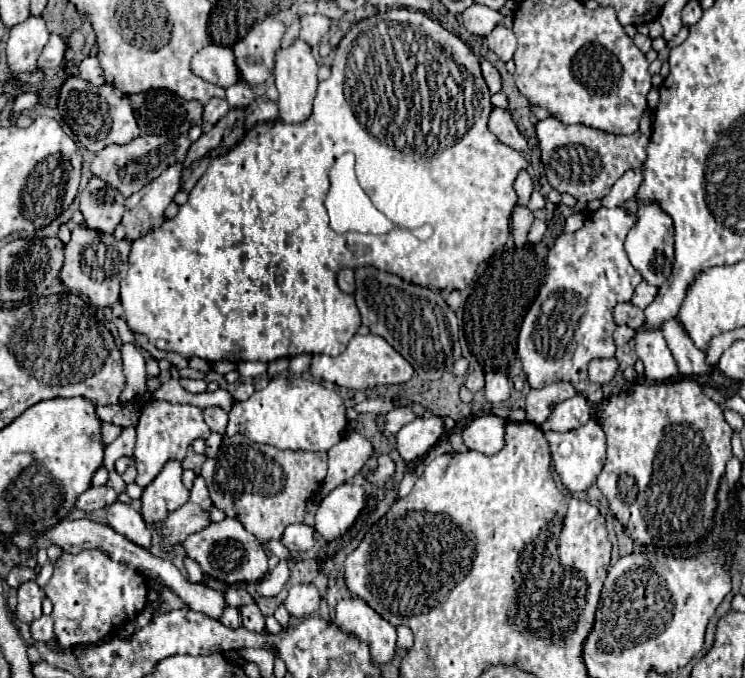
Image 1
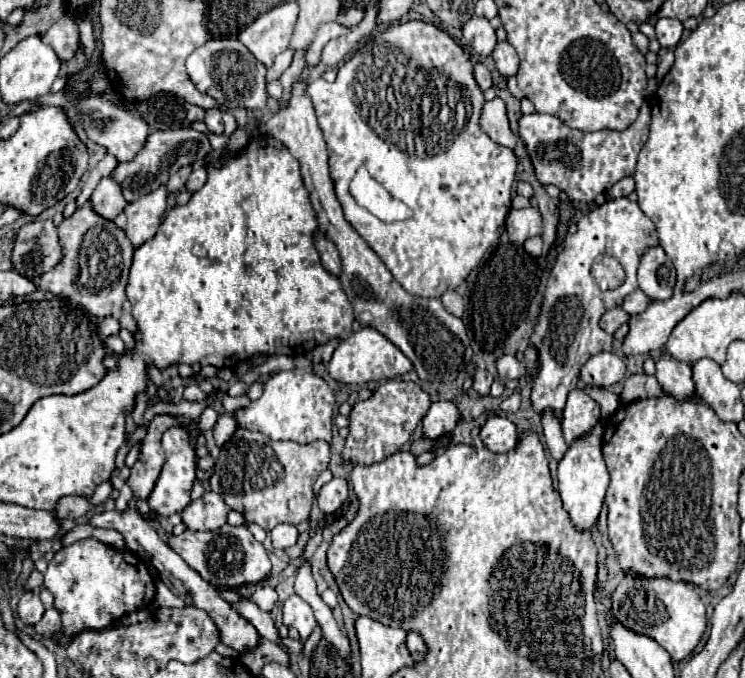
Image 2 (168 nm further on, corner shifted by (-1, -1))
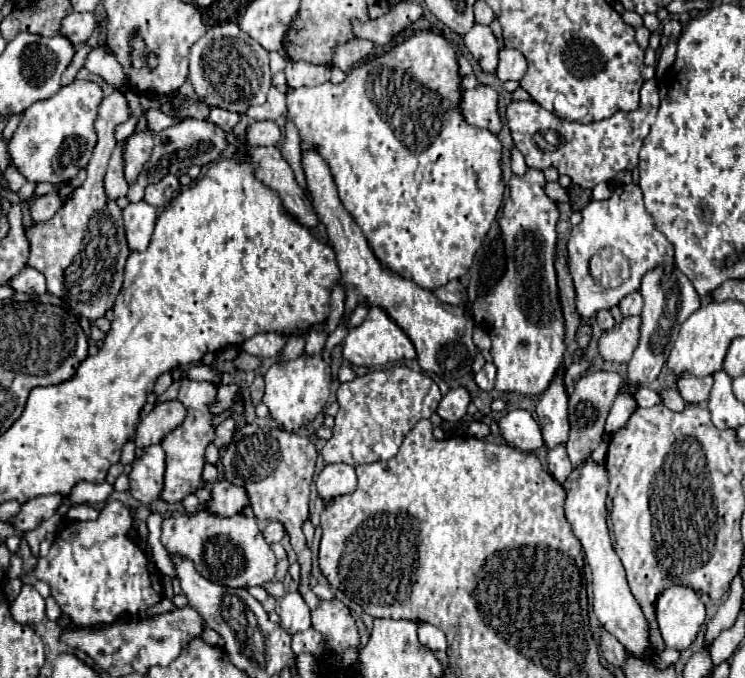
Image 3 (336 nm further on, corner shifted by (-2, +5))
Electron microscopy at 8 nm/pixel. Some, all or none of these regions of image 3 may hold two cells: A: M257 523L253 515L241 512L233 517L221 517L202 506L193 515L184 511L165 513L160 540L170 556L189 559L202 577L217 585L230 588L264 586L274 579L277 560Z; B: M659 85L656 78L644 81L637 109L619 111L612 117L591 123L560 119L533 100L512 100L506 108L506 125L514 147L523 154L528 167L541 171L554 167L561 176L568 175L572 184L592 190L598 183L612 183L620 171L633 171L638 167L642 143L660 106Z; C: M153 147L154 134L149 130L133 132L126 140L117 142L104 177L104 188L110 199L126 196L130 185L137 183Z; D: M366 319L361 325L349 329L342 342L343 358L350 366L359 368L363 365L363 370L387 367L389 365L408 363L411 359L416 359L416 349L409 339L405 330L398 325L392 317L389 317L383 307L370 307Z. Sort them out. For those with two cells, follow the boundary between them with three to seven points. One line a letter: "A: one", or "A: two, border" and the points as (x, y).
A: one
B: one
C: two, border (126, 140), (123, 148), (123, 175), (129, 186)
D: one

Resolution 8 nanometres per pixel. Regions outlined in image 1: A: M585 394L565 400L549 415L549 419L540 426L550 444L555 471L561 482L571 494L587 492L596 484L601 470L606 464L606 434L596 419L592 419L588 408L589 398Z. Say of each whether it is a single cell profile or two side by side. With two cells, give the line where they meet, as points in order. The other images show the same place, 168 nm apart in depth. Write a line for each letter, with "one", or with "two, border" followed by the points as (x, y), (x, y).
A: two, border (591, 419), (568, 431), (559, 432), (550, 429), (544, 431)

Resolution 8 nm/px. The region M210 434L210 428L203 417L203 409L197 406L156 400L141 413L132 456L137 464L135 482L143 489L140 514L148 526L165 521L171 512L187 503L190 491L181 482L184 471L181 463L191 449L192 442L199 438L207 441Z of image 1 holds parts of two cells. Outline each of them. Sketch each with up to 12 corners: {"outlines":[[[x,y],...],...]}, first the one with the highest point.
{"outlines":[[[153,401],[132,454],[145,489],[211,434],[203,409]],[[168,460],[143,489],[148,526],[187,503],[182,460]]]}

